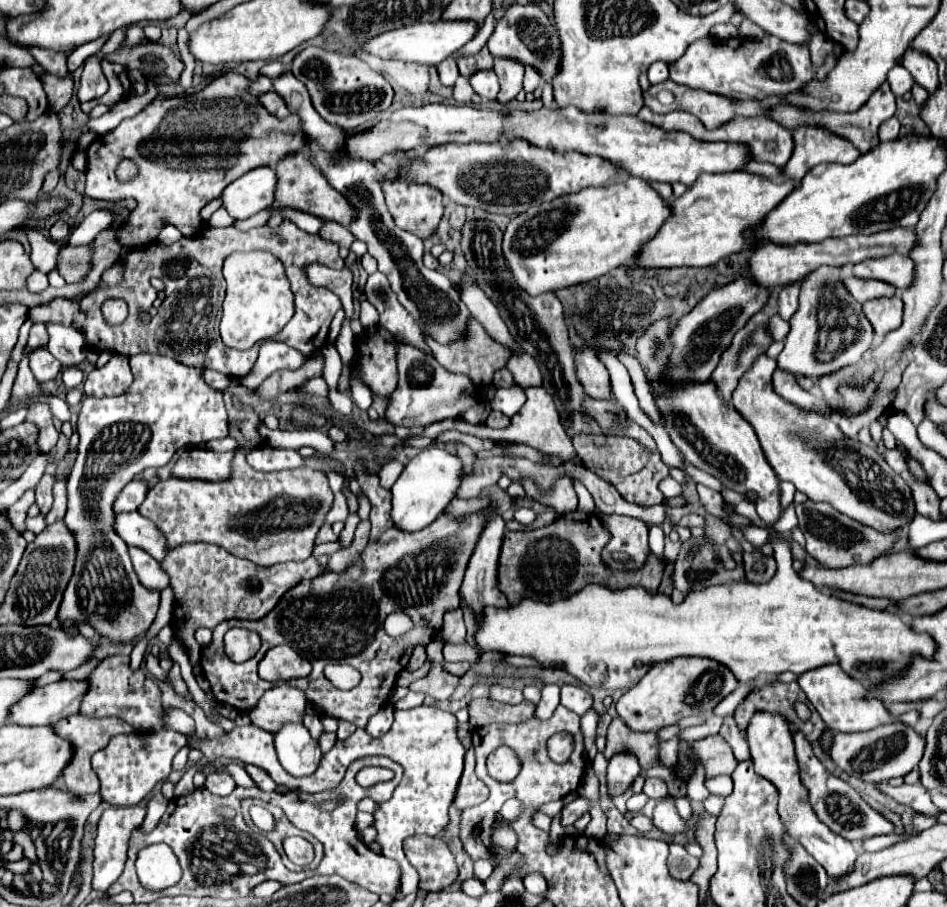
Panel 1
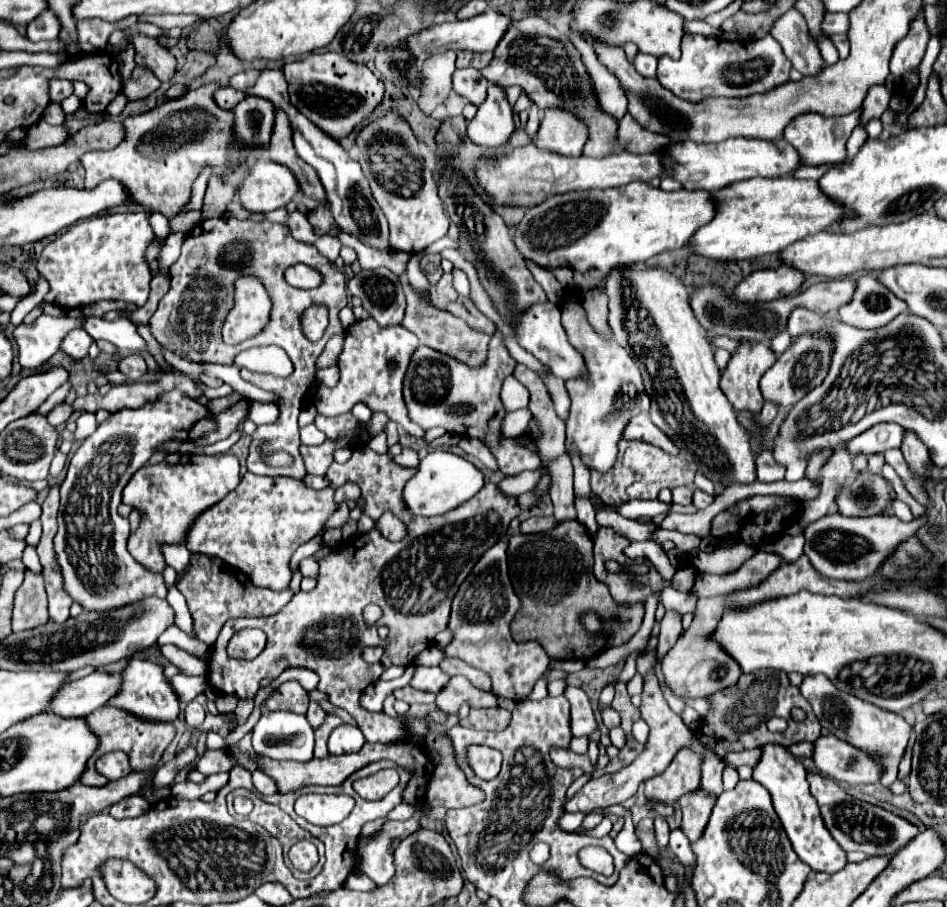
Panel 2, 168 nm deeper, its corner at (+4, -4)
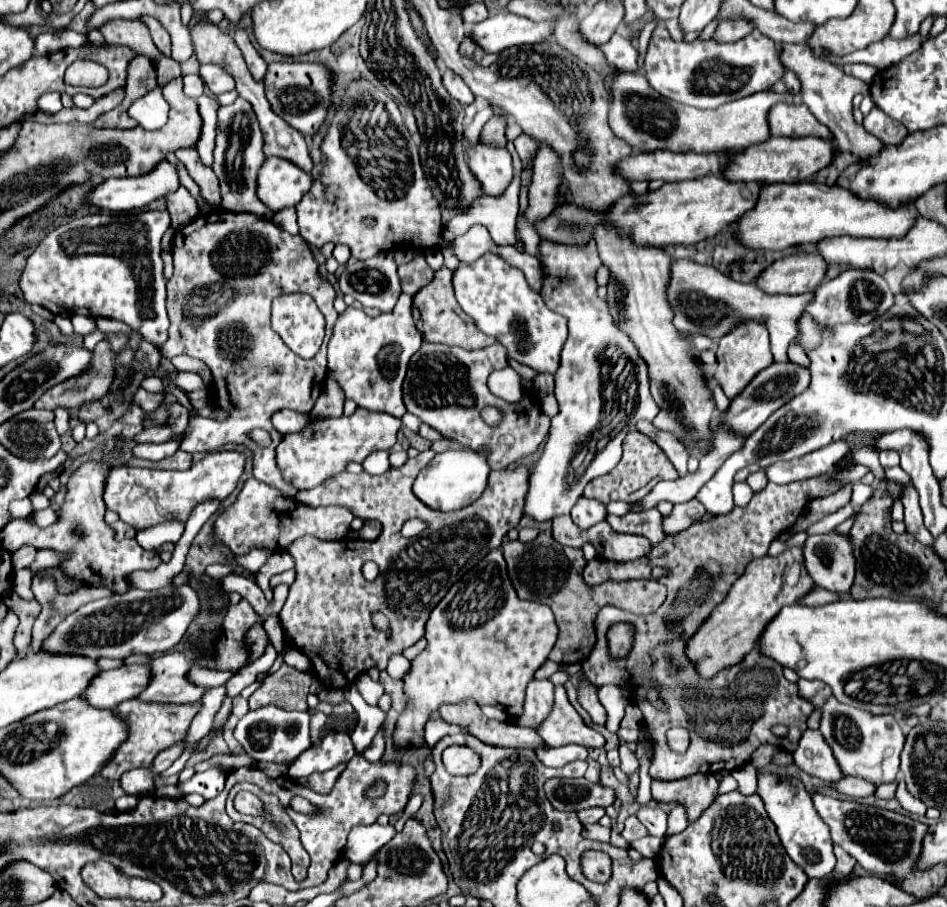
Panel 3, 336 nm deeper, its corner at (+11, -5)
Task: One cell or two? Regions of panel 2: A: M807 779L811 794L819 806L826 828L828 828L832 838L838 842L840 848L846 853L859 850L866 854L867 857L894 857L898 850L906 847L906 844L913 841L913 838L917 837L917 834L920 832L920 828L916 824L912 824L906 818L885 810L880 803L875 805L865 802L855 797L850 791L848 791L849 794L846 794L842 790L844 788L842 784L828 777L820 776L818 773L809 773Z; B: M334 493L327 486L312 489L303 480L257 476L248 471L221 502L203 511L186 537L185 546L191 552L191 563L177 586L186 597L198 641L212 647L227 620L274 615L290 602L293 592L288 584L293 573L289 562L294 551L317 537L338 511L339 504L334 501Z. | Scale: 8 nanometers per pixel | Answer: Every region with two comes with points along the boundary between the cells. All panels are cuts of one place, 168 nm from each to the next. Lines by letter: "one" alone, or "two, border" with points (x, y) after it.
A: one
B: two, border (191, 553), (215, 556), (239, 569), (256, 585), (275, 590), (288, 588)

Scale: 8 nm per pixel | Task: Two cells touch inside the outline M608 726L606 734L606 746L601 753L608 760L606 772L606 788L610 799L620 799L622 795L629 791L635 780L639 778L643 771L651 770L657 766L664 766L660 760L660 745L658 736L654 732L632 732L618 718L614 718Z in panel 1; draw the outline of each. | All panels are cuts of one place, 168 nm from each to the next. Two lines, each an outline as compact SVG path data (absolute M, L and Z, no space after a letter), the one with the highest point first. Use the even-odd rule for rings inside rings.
M614 718L608 726L606 746L601 753L606 760L620 753L630 753L638 759L640 769L651 770L657 766L664 766L660 760L660 745L658 736L654 732L632 732L618 718Z
M620 753L612 756L606 772L606 788L610 799L620 799L629 791L635 780L643 772L638 759L630 753Z

